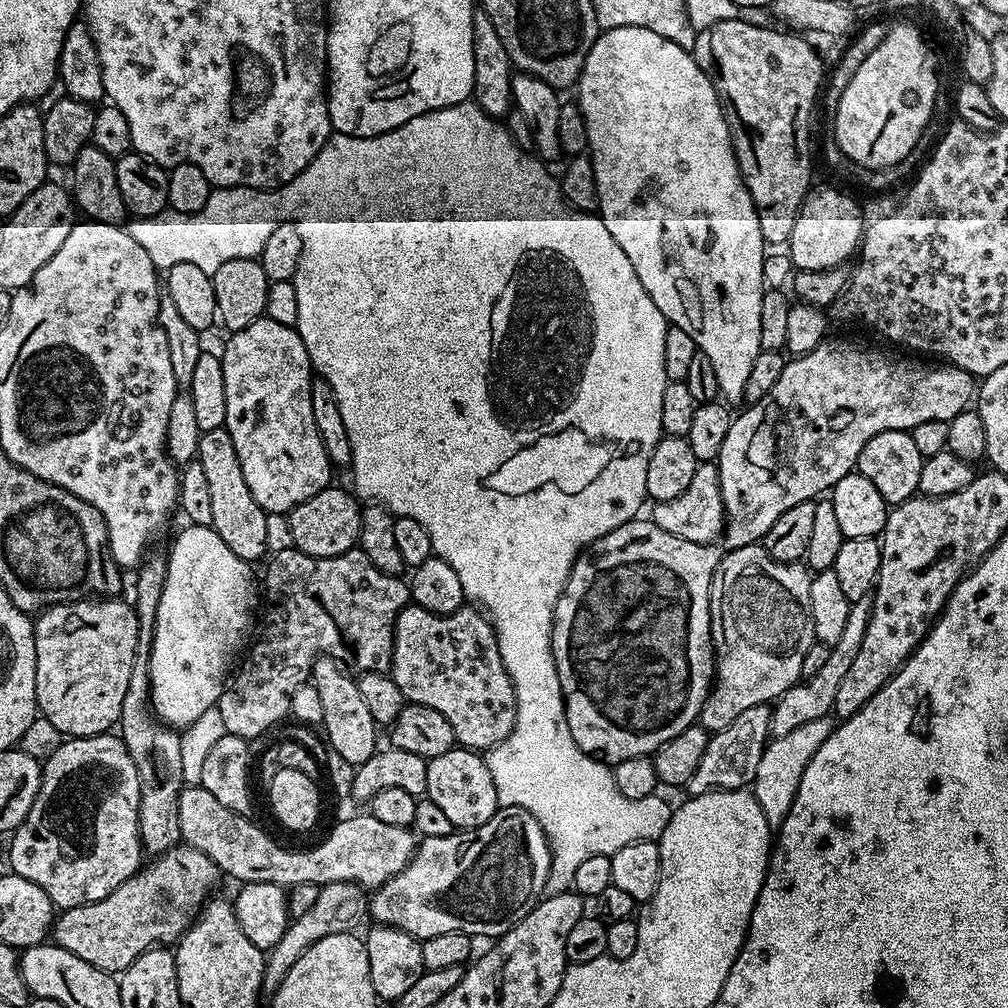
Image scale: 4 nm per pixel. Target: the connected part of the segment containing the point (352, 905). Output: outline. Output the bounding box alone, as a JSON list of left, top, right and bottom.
[263,885,369,994]

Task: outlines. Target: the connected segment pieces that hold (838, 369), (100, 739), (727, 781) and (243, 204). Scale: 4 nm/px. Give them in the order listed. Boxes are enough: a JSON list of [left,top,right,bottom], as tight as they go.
[[715,338,977,516],[8,731,142,910],[686,706,770,797],[127,190,258,274]]

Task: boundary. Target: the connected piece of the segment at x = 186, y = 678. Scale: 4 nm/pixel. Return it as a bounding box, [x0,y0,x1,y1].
[148,526,258,730]

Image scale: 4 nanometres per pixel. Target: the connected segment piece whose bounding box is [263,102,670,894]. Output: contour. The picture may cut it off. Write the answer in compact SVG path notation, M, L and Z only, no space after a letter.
M465 102L439 108L426 114L418 114L418 118L410 118L402 126L398 126L389 132L383 132L381 136L342 136L333 134L328 137L328 141L322 146L322 150L314 157L306 167L293 178L291 182L283 185L279 190L268 190L263 193L264 204L268 208L285 208L286 211L300 212L300 217L295 217L295 224L298 226L298 234L302 234L302 258L298 258L298 270L294 277L294 283L298 290L298 322L296 332L302 338L306 346L306 354L312 363L312 371L319 379L324 380L334 390L334 398L338 402L338 410L342 413L342 422L346 426L346 434L350 438L350 450L352 451L352 463L350 472L356 475L356 488L354 492L361 501L375 502L383 504L393 517L405 516L414 518L414 522L419 522L426 526L426 534L430 534L430 542L435 555L441 556L446 562L450 562L454 574L462 581L462 590L465 597L473 605L486 610L486 615L492 621L496 637L498 638L498 650L502 654L502 662L512 679L514 694L516 695L516 721L514 730L501 744L496 745L487 753L488 769L494 778L494 790L496 791L496 802L501 808L525 808L542 826L542 830L548 839L548 845L552 851L552 865L548 871L548 882L546 885L549 893L555 894L571 889L574 870L578 870L581 862L586 862L586 858L595 856L612 856L622 846L626 846L635 840L649 839L648 832L648 806L649 798L626 798L614 786L612 768L599 761L594 756L581 750L574 742L570 734L570 726L566 722L566 710L564 709L564 695L562 686L558 678L556 663L552 657L552 615L556 613L556 603L558 598L564 593L564 587L568 581L568 575L572 569L572 564L577 556L598 538L618 530L626 522L637 519L641 515L640 507L646 504L648 491L646 490L646 466L650 466L650 454L654 454L654 446L662 439L660 427L662 426L662 390L670 383L666 374L666 330L670 326L668 319L654 306L654 298L646 294L646 286L638 282L638 274L634 274L634 266L630 266L630 258L622 251L622 246L614 242L610 235L610 230L606 230L606 222L602 222L599 214L591 212L577 212L566 203L560 186L555 175L551 176L545 165L541 163L535 155L520 149L512 140L499 119L488 116L474 102Z

